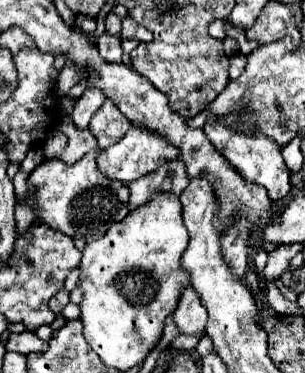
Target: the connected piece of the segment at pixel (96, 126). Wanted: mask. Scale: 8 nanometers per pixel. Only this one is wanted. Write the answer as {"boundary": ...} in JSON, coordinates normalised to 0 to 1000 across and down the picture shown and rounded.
{"boundary":[[[344,268],[344,279],[318,295],[318,306],[298,316],[292,349],[318,370],[325,402],[344,402],[390,381],[423,343],[423,322],[370,284],[370,273]]]}

